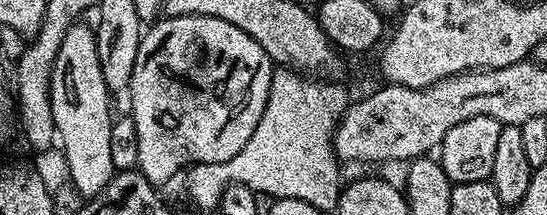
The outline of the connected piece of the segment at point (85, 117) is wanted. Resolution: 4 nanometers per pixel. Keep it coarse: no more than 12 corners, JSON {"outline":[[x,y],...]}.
{"outline":[[94,27],[57,50],[51,109],[71,184],[83,198],[116,171],[112,97]]}

